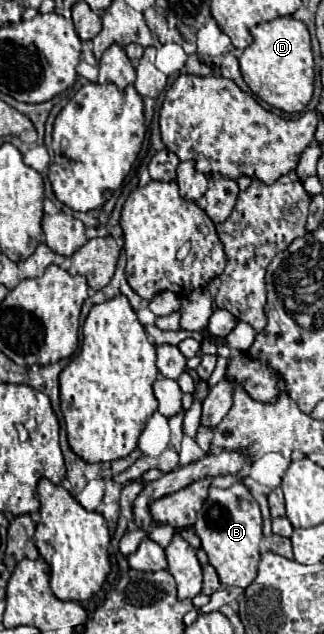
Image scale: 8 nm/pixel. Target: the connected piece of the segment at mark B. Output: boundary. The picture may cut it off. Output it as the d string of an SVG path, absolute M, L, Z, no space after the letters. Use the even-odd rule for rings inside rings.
M234 482L226 490L210 486L208 500L200 508L194 530L202 540L202 548L208 554L210 564L218 572L222 586L248 588L254 582L260 560L258 546L260 546L260 536L263 535L262 516L258 502L252 498L252 494L242 482ZM242 502L248 502L252 510L242 510Z

